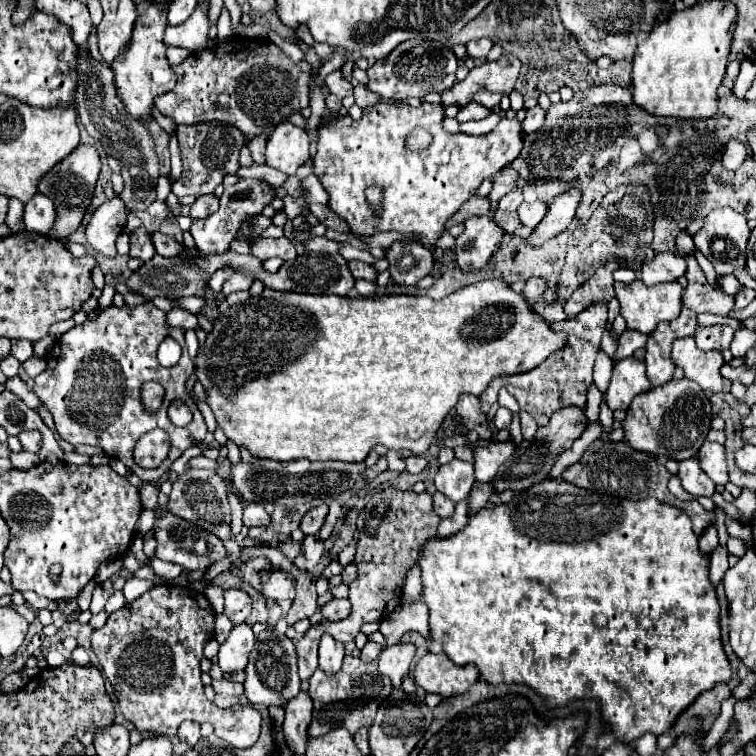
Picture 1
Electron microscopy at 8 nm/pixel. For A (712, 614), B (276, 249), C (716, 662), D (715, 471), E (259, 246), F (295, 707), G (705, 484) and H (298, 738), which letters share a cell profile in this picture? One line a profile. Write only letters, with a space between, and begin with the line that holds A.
A C
B E
D
F H
G

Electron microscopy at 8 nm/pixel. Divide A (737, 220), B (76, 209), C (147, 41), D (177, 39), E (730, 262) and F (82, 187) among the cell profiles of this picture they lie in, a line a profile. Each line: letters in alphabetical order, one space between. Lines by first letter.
A E
B F
C
D

